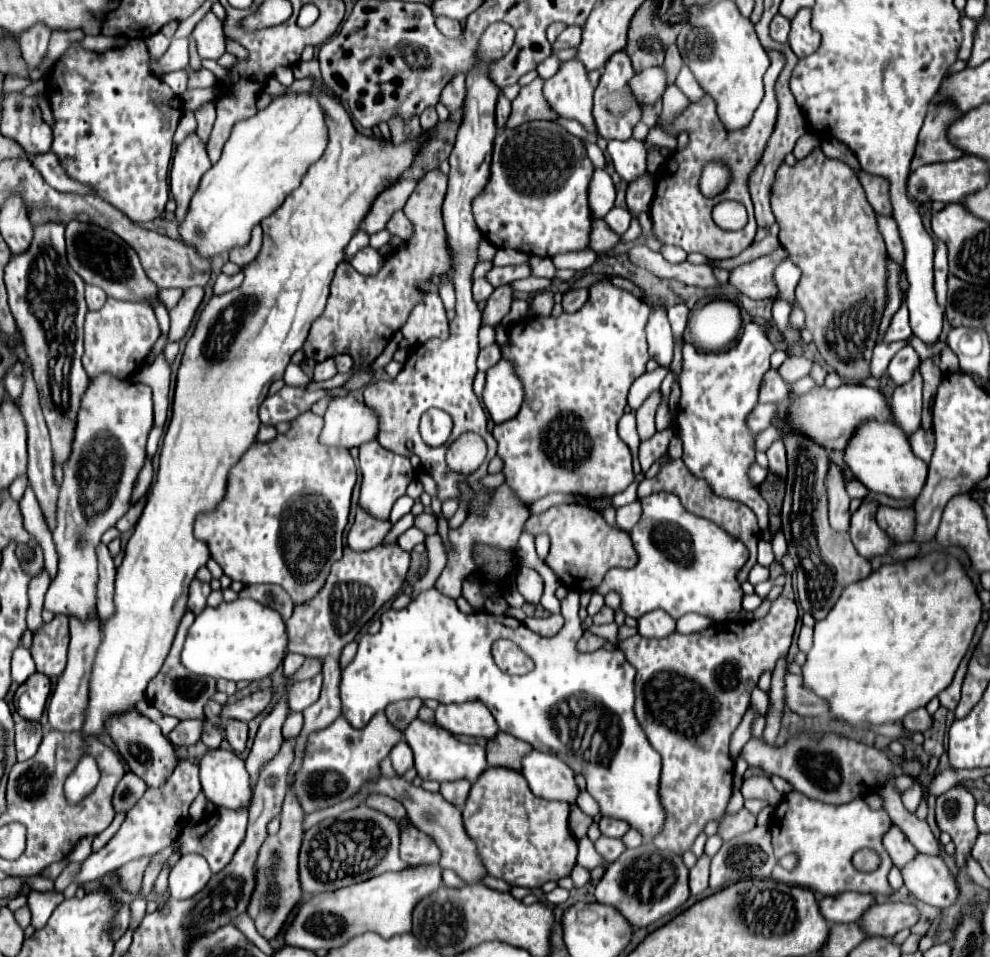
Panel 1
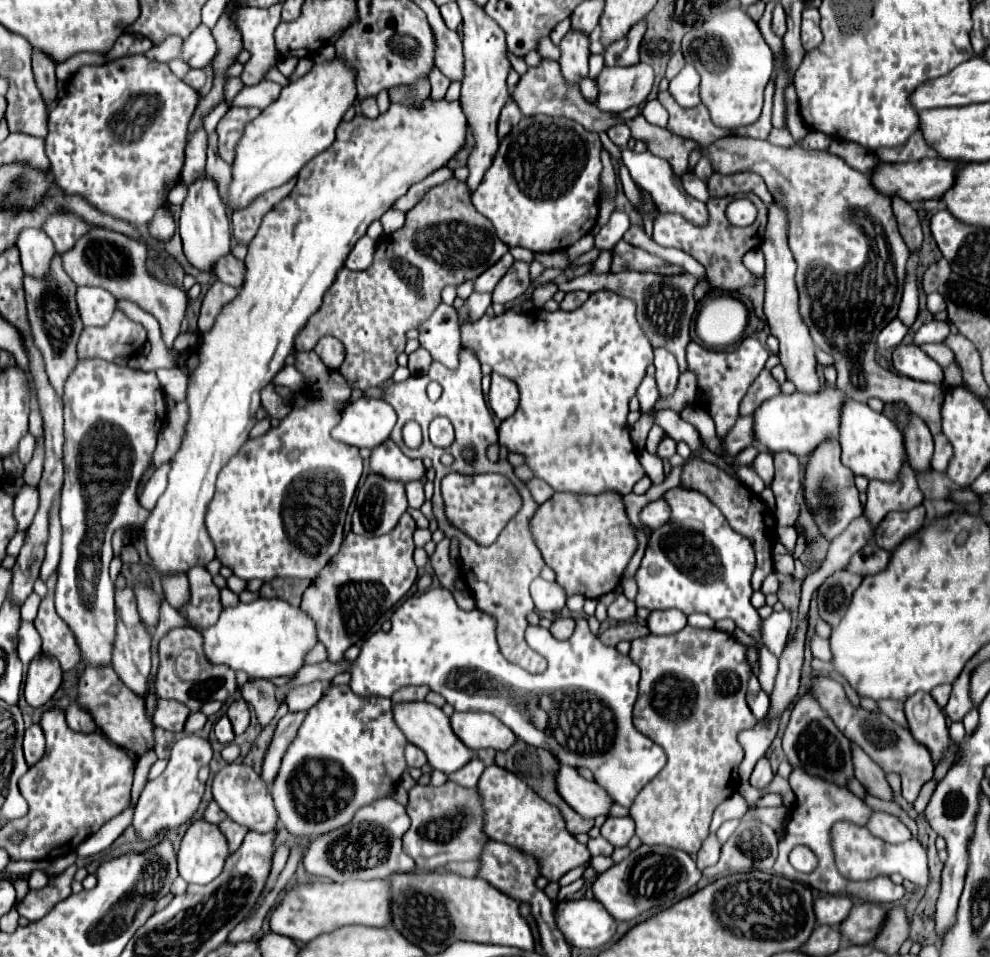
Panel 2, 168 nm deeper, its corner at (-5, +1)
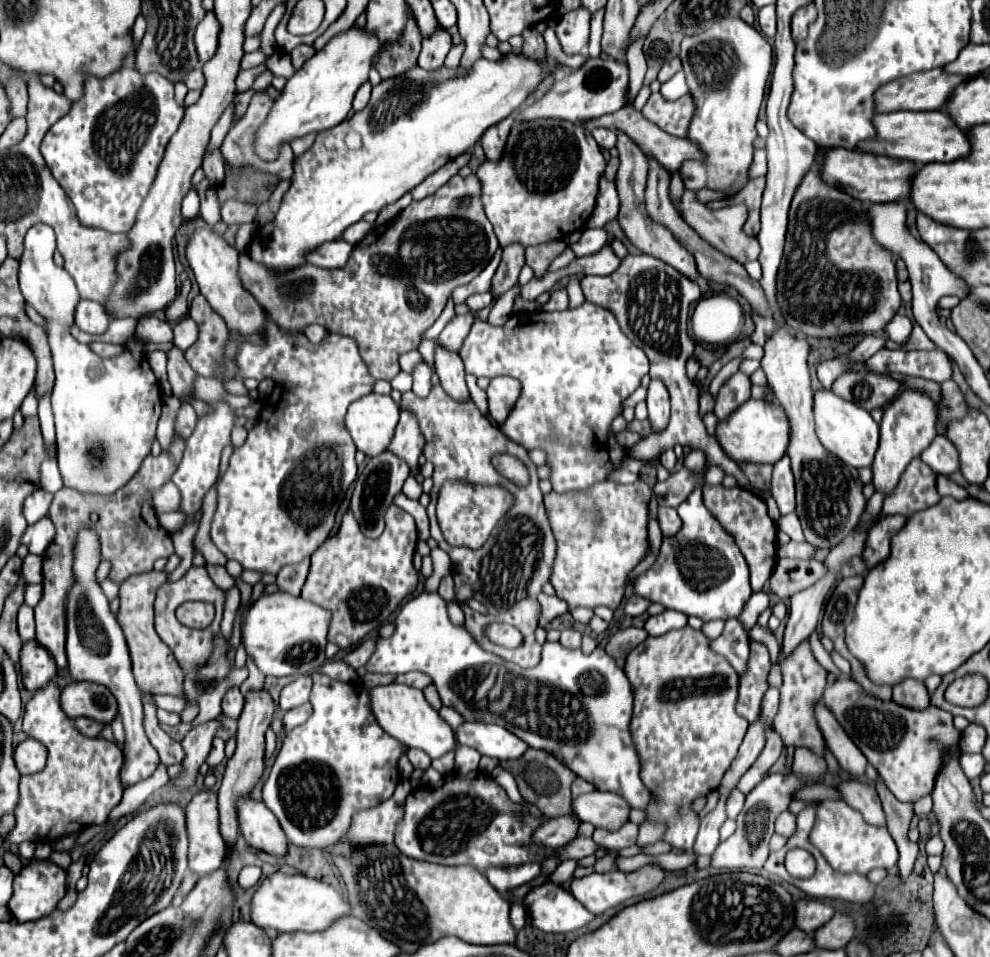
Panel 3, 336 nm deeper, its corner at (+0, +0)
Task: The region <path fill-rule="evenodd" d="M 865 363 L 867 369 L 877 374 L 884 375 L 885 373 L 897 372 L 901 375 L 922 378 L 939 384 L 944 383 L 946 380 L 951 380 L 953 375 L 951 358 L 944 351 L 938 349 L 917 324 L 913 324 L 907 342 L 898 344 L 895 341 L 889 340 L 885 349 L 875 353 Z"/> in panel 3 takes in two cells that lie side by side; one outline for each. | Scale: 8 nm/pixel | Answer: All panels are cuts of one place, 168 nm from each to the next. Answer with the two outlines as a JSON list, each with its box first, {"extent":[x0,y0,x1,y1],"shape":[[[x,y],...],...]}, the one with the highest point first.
[{"extent":[886,324,937,351],"shape":[[[913,324],[912,331],[904,344],[898,344],[895,341],[889,340],[886,345],[887,349],[891,350],[921,350],[921,351],[932,351],[937,349],[933,341],[928,338],[928,335],[924,333],[923,329],[919,325]]]},{"extent":[865,348,953,384],"shape":[[[885,348],[875,353],[865,363],[867,369],[877,374],[897,372],[901,375],[922,378],[939,384],[951,380],[953,375],[951,358],[938,348],[932,351]]]}]

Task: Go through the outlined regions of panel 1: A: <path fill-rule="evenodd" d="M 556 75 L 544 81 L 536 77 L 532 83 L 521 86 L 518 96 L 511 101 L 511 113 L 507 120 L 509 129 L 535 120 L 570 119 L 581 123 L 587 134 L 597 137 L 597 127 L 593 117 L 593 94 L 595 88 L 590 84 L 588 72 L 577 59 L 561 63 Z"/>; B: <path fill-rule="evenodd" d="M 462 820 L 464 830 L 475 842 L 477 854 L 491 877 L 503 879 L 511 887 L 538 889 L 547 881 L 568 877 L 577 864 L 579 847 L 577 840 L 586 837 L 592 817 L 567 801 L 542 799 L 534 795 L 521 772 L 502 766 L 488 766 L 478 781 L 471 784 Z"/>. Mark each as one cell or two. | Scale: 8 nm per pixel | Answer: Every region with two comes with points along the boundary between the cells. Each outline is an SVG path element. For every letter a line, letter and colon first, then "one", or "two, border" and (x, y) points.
A: two, border (545, 81), (542, 84), (541, 91), (549, 108), (557, 117)
B: two, border (572, 805), (569, 809), (567, 826), (577, 839)

